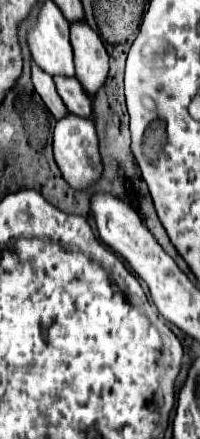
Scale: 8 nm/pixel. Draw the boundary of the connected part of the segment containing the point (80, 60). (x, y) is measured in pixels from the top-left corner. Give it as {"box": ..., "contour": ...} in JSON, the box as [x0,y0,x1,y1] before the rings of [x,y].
{"box":[70,22,108,96],"contour":[[[86,22],[70,26],[70,40],[74,48],[76,78],[90,96],[96,96],[108,78],[108,52],[100,36]]]}

